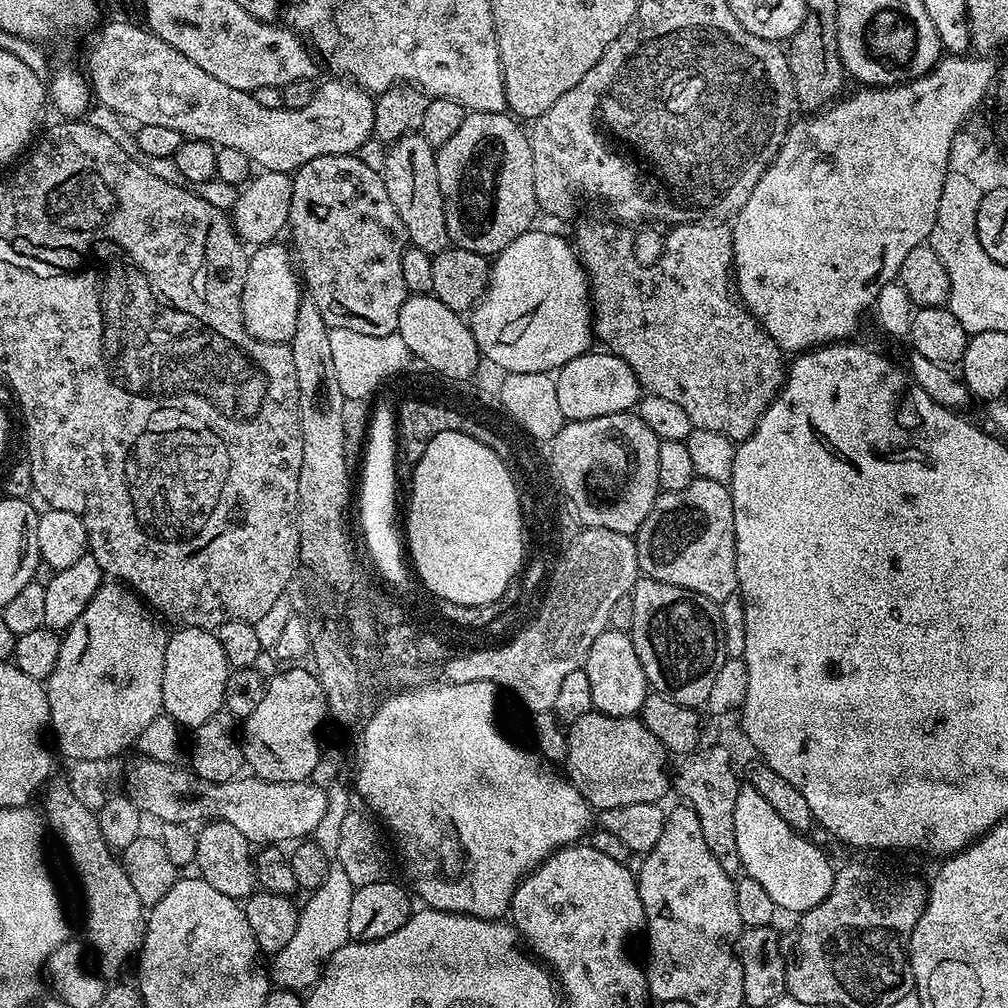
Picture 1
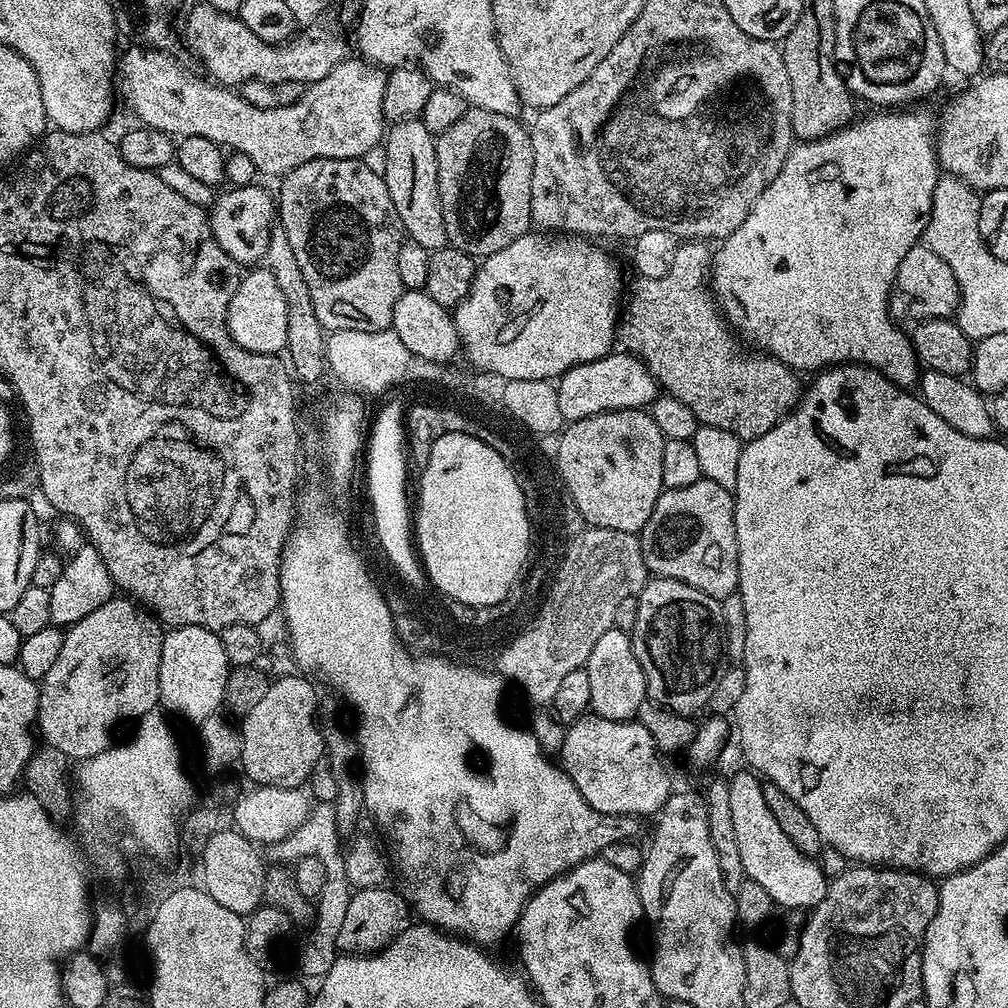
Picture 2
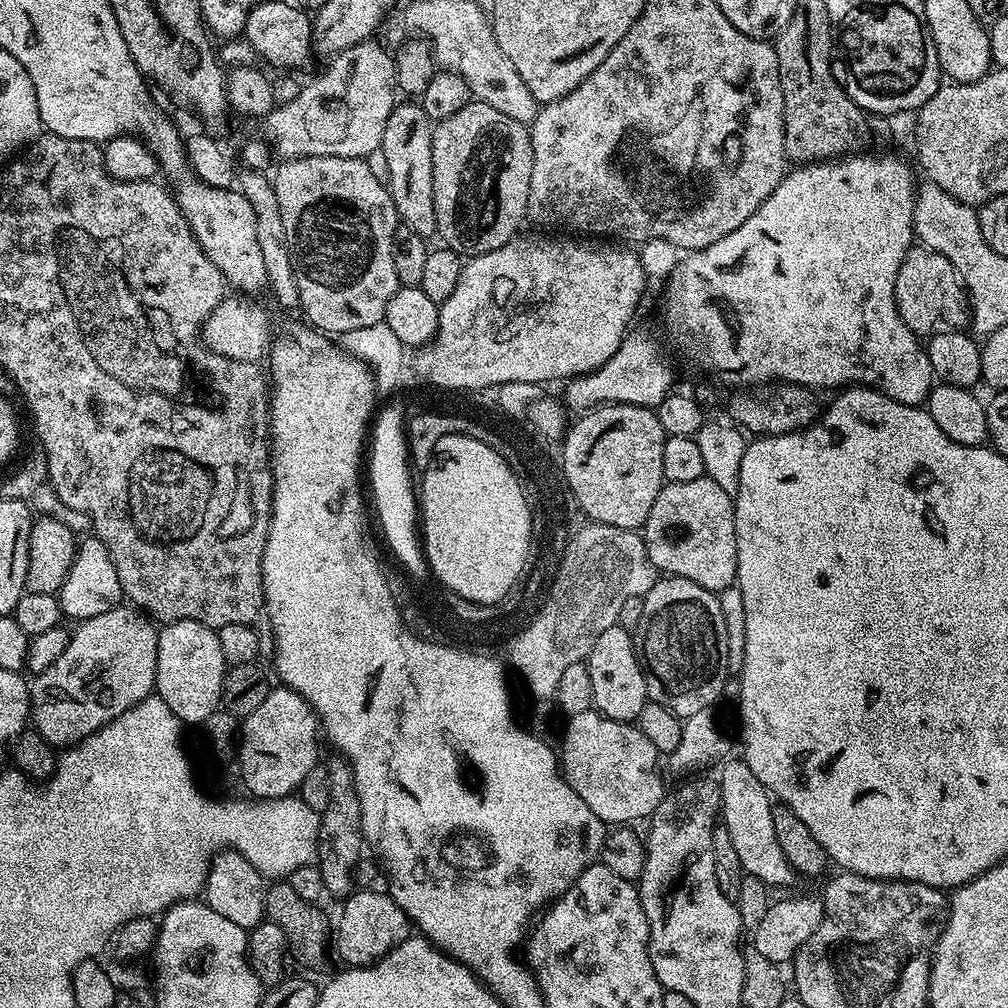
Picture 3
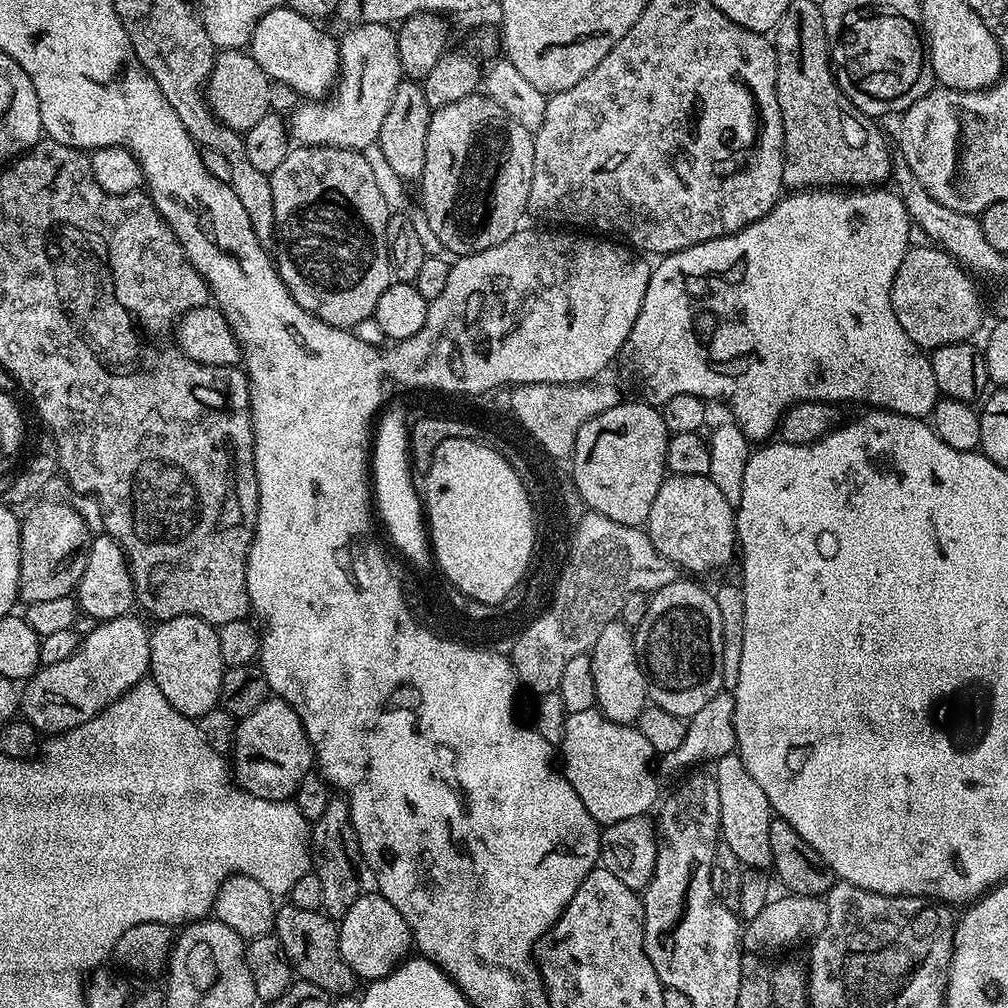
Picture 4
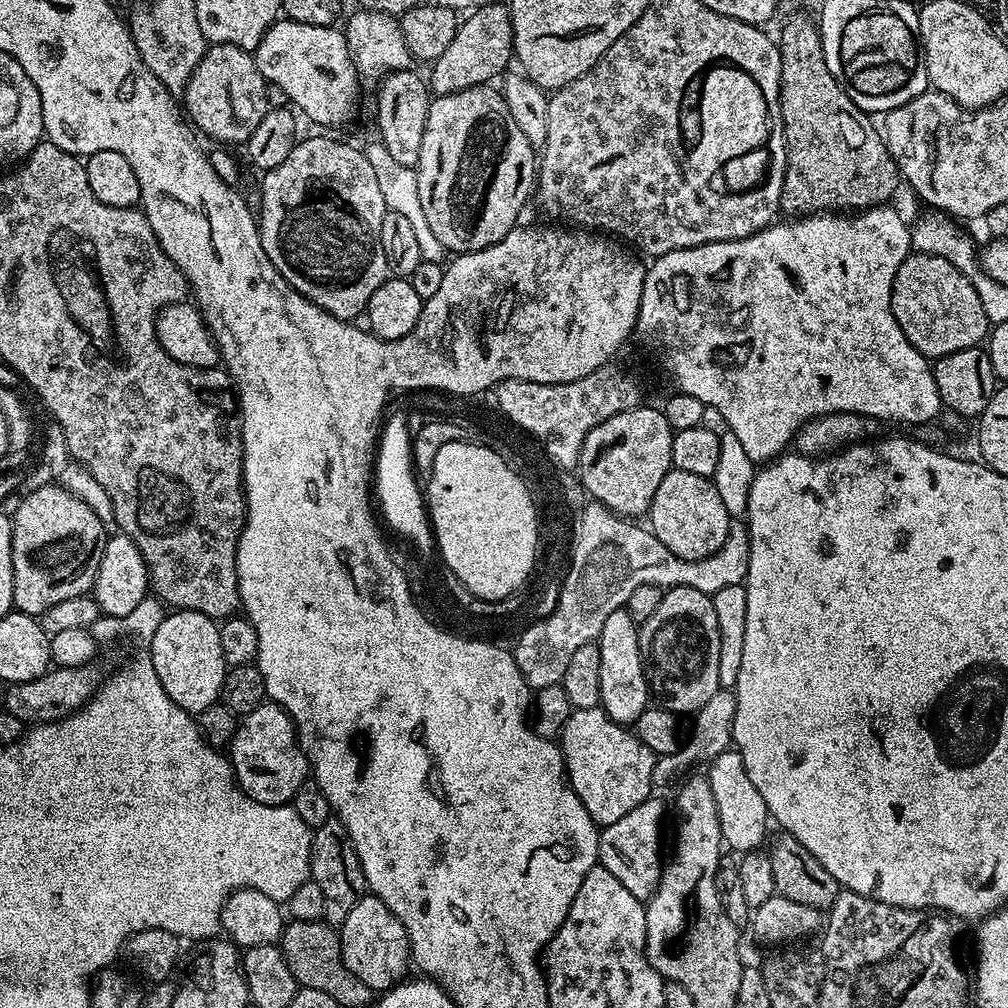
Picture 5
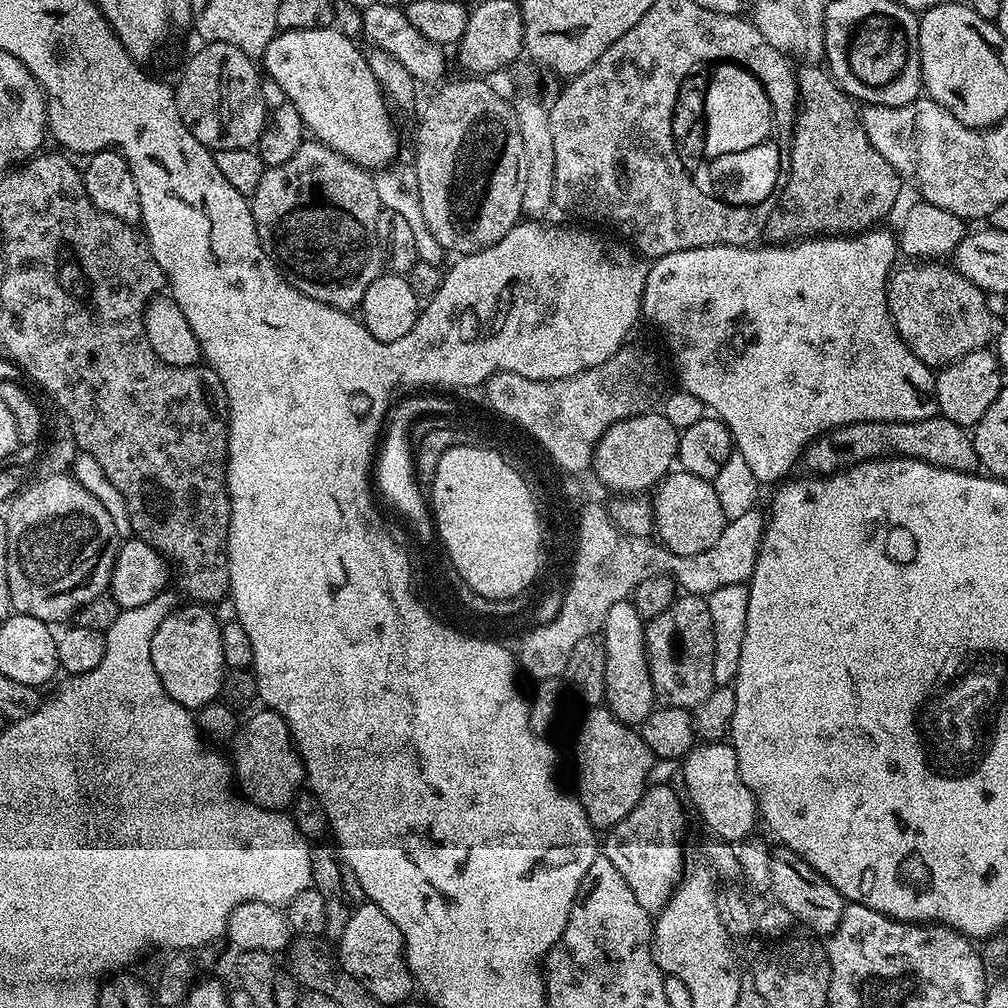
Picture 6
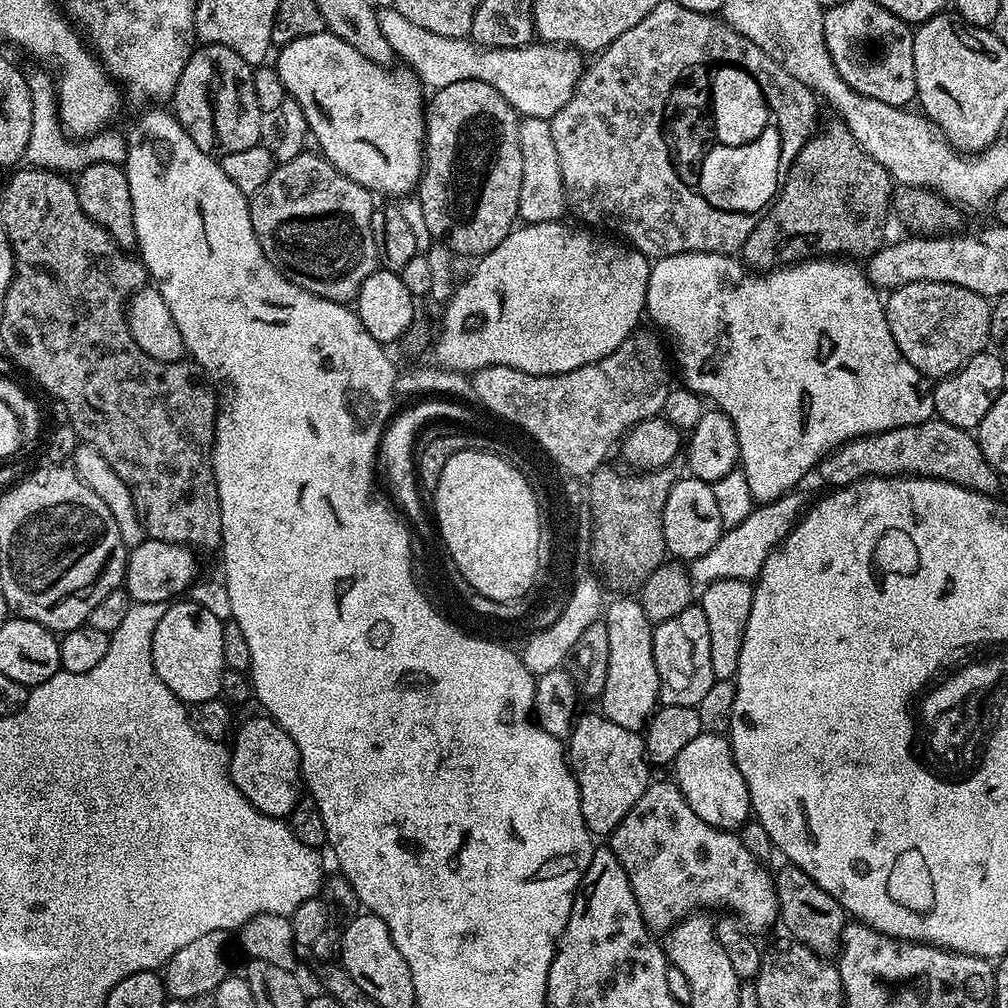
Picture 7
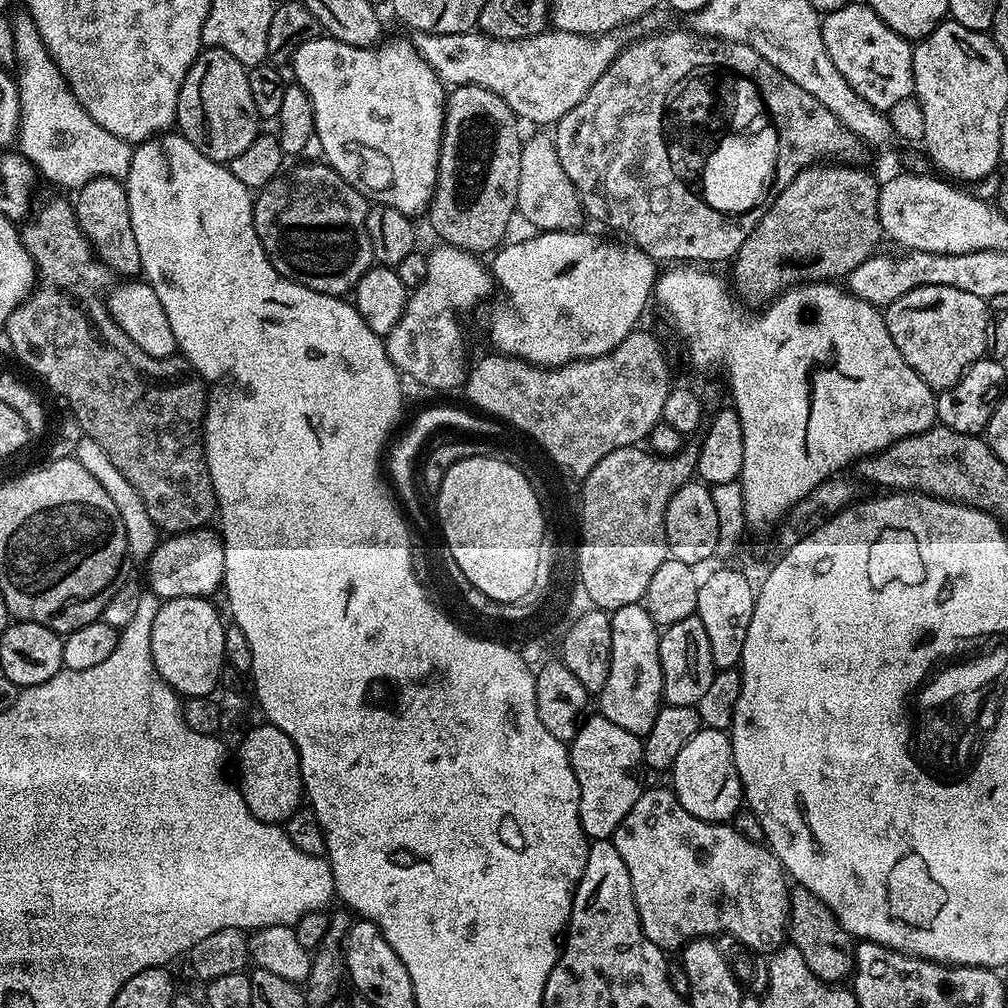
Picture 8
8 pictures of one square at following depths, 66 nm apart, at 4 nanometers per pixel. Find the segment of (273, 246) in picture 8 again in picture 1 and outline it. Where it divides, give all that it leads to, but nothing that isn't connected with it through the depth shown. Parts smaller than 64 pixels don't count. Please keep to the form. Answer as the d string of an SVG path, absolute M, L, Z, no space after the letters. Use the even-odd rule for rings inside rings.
M356 154L323 156L306 162L292 176L288 228L292 232L291 247L298 257L303 287L329 328L358 330L358 334L371 336L397 332L402 302L410 294L406 282L402 282L402 254L409 243L406 226L398 218L398 210L394 210L390 194L386 194L381 173L370 170Z

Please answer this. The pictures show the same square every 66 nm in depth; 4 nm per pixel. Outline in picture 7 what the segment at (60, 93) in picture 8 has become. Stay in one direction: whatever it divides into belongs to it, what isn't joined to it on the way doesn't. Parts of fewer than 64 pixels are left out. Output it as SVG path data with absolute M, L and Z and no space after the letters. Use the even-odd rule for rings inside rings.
M47 71L27 73L32 117L30 118L30 142L24 155L33 168L49 168L61 174L79 174L83 168L98 162L123 165L128 159L128 142L123 135L112 130L100 130L87 138L73 138L60 123L60 106L56 99L56 82Z

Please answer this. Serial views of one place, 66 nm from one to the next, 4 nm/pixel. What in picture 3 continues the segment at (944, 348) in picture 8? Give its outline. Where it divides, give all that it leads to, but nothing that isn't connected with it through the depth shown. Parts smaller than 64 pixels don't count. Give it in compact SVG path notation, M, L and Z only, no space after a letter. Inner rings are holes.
M909 248L896 279L896 309L911 332L927 338L933 332L964 330L970 324L969 294L948 258L930 248Z

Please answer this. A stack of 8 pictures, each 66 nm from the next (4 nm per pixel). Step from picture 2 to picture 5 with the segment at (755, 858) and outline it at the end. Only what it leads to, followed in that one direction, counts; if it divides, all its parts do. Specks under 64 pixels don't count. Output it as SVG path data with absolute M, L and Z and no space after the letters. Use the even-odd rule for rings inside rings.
M729 750L718 754L710 761L707 768L706 779L718 814L721 841L727 847L729 844L734 851L738 852L737 854L757 851L769 835L770 817L766 810L766 802L762 802L762 794L758 794L754 782L750 782L750 774L746 774L746 766L739 752Z

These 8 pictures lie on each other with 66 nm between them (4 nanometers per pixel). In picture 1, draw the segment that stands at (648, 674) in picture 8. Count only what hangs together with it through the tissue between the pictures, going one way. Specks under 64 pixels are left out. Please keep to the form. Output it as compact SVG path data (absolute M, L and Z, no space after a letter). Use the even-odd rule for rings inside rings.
M609 630L598 634L594 646L590 646L590 654L584 659L583 670L586 678L590 678L593 709L607 716L636 716L650 694L642 662L638 662L634 642L627 632Z

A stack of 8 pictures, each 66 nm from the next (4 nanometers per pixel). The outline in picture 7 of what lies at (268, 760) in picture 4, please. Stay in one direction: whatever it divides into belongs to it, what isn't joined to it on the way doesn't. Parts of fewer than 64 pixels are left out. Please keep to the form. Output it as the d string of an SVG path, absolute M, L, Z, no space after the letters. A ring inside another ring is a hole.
M259 715L235 729L236 741L230 744L230 775L234 786L262 814L286 818L302 799L298 746L271 716Z

